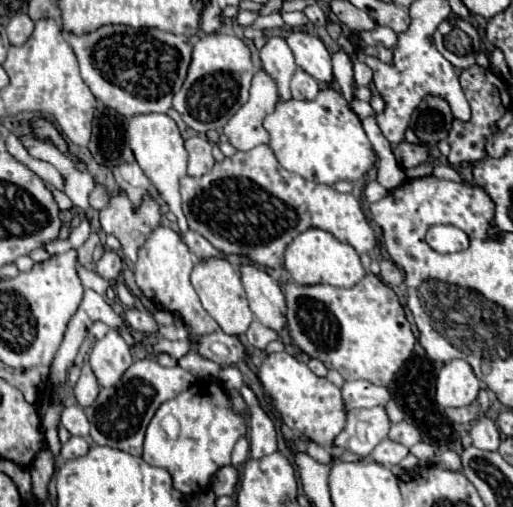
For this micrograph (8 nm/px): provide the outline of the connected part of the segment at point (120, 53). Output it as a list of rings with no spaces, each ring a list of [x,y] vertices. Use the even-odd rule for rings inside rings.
[[[103,25],[95,31],[75,35],[65,33],[77,55],[81,77],[91,93],[121,115],[165,113],[171,109],[177,87],[181,89],[191,65],[193,47],[185,35],[159,29],[133,29],[127,25]]]

